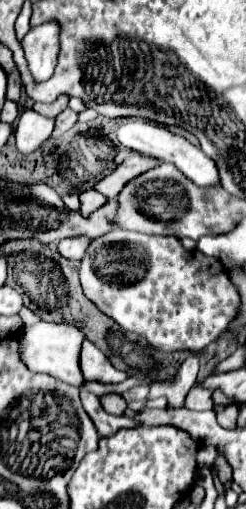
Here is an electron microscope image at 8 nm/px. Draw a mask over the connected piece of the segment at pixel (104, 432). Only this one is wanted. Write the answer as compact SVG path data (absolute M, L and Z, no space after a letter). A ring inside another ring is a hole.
M81 390L81 402L83 402L83 408L87 410L89 418L93 420L99 436L111 436L115 434L119 428L133 428L133 426L139 426L137 418L127 418L127 416L113 416L113 414L107 414L99 402L99 396L87 392L87 390Z

